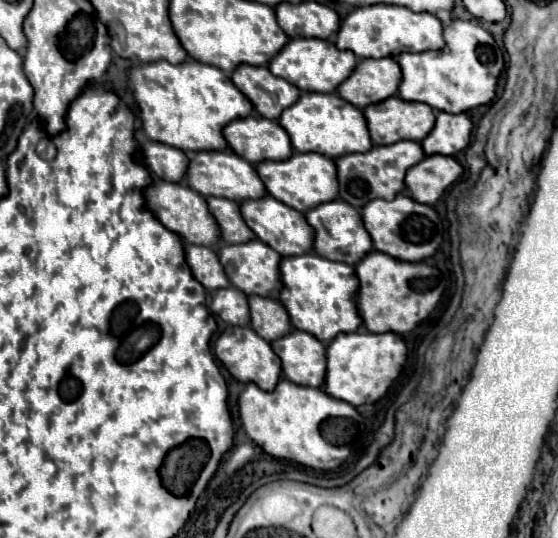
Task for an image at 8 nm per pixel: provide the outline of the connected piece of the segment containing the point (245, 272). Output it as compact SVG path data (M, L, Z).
M252 239L248 243L240 243L240 245L222 245L220 247L220 263L224 265L224 271L230 279L230 283L244 291L246 295L262 295L262 297L270 297L278 299L280 291L282 291L282 277L280 277L280 259L282 255L276 253L270 245L262 243L260 239Z

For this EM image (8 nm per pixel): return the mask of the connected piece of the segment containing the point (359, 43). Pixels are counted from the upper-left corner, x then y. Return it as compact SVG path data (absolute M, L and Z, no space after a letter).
M368 5L354 9L342 23L336 35L336 47L352 51L356 57L398 57L404 51L420 53L428 49L442 49L442 23L432 13L414 13L400 5Z

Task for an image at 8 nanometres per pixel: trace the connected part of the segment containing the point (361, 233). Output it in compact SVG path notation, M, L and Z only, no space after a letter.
M346 201L322 203L316 209L310 209L306 213L306 219L316 229L314 251L330 261L342 261L346 265L356 265L362 257L366 257L372 251L372 237L364 229L360 211L348 205Z

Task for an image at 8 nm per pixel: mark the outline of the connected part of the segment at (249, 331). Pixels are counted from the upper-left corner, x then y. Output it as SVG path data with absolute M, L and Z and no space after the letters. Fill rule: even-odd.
M226 327L224 333L216 339L214 353L234 379L238 379L242 383L252 381L264 391L272 391L282 377L280 357L272 351L268 341L264 341L260 335L256 335L256 331L252 327Z

